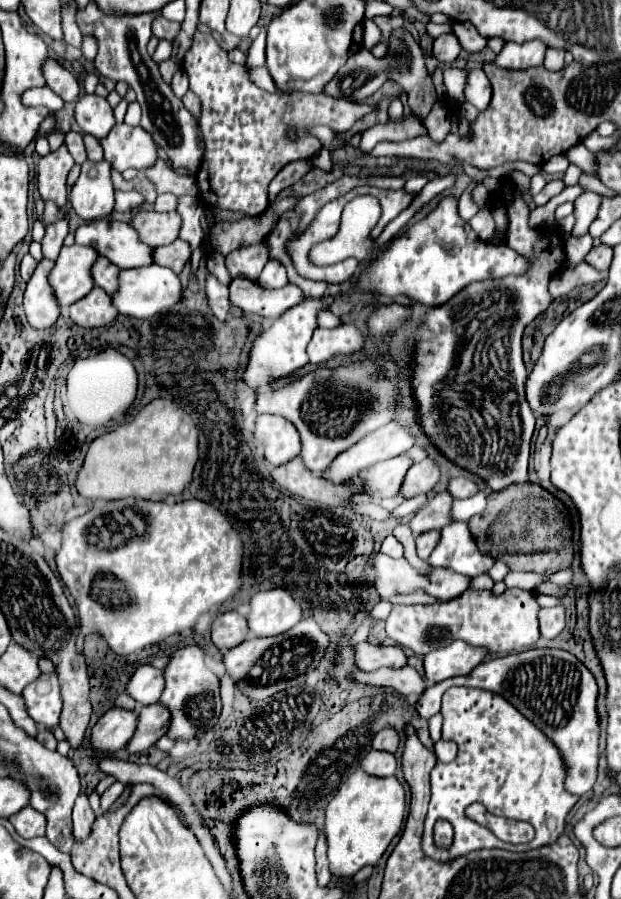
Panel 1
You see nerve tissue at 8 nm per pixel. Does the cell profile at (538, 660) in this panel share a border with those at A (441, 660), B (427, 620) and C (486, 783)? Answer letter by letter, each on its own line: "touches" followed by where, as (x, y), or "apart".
A: touches (463, 674)
B: touches (515, 652)
C: touches (540, 730)

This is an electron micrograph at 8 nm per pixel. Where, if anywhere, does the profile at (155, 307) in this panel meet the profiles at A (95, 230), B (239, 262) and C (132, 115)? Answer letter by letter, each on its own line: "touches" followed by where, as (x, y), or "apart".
A: touches (137, 267)
B: apart
C: apart

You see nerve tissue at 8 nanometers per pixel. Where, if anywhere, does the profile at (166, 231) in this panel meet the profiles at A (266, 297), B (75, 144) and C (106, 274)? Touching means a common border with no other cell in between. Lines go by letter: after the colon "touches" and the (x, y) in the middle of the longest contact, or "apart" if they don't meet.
A: apart
B: apart
C: apart

